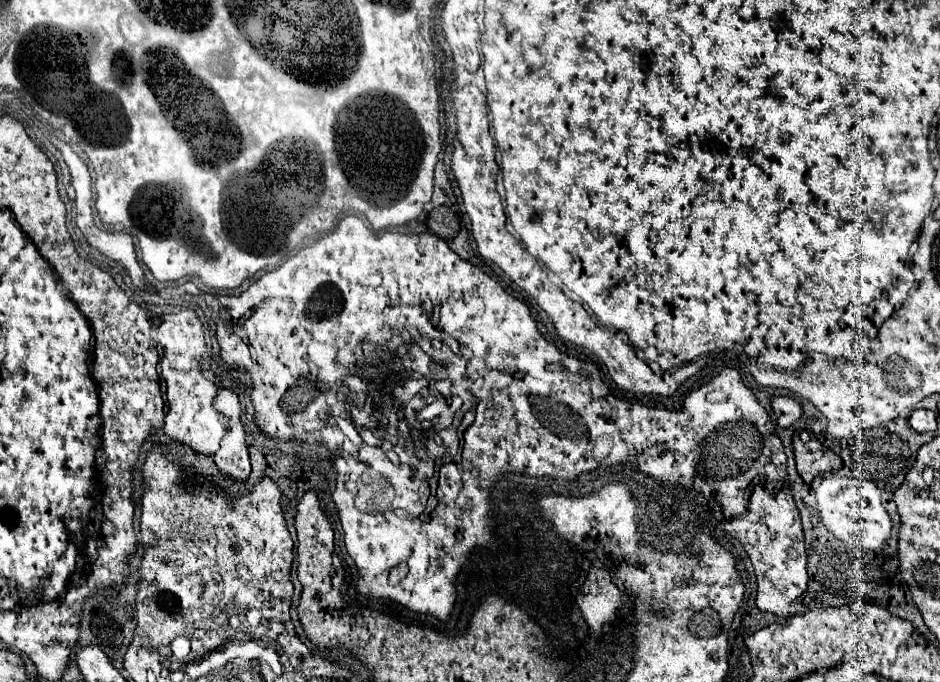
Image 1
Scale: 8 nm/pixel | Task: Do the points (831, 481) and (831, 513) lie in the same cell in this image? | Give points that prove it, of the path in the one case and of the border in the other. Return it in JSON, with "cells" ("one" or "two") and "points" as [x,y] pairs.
{"cells":"one","points":[[825,508]]}

